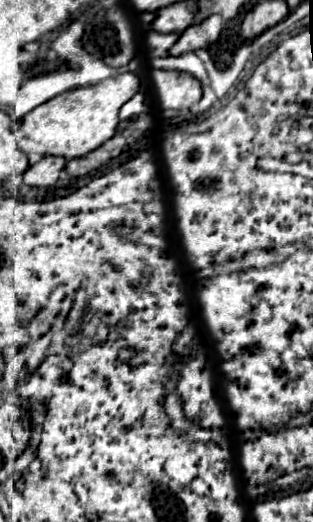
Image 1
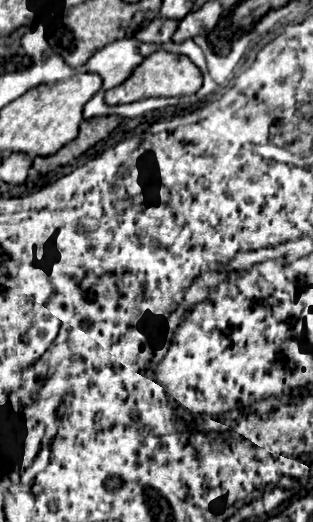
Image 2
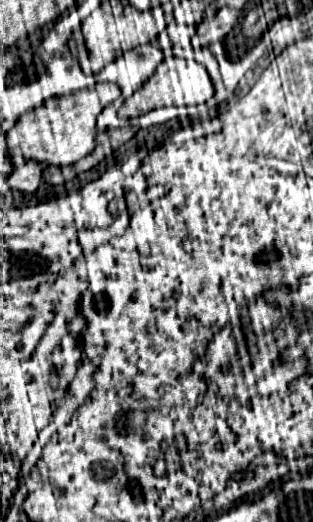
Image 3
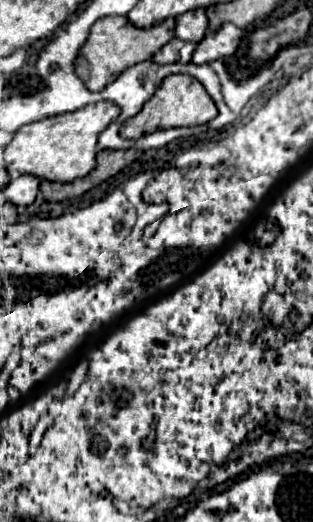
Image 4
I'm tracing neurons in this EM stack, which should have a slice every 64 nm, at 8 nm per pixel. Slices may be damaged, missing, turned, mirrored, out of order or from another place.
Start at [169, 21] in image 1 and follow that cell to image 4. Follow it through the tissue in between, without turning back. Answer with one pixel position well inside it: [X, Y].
[190, 28]

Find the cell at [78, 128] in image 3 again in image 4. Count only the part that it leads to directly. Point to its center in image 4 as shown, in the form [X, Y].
[57, 150]

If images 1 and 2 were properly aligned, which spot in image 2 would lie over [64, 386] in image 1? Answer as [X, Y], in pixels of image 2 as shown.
[65, 398]

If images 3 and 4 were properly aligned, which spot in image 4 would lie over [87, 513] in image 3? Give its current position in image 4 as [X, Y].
[85, 494]

